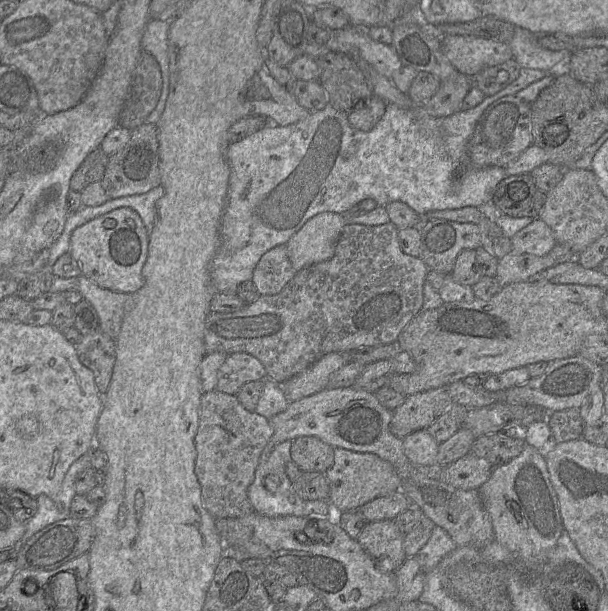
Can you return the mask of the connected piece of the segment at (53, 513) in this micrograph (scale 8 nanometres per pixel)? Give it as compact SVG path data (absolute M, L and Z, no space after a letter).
M88 451L78 458L68 469L60 491L53 495L39 495L36 499L38 509L36 514L27 521L23 540L27 540L36 532L57 521L70 517L70 506L74 496L76 476L90 468L93 451Z

